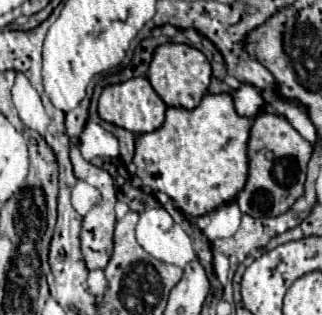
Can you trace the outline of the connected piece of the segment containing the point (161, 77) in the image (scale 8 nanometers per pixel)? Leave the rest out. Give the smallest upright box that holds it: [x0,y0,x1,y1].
[148,43,212,109]

